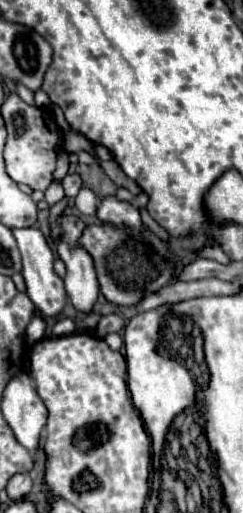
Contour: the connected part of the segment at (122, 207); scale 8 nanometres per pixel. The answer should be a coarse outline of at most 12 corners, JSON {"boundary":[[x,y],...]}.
{"boundary":[[116,196],[96,210],[100,222],[142,228],[138,210]]}

